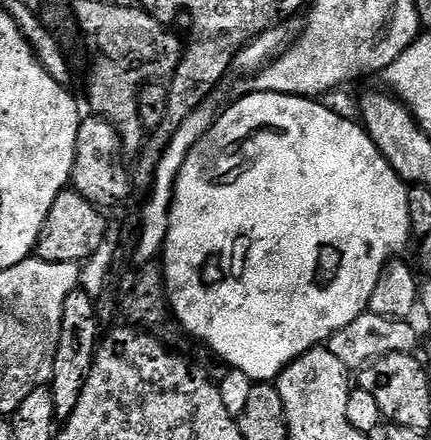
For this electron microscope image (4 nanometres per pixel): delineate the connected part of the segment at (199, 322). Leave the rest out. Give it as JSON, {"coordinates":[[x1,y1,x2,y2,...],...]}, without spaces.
{"coordinates":[[246,92,246,97,241,97,225,114,218,116,214,120,213,125,203,135,203,139,199,139,199,143,195,143,195,147,191,147,191,155,187,155,187,163,183,163,183,171,179,171,179,179,173,188,173,205,169,208,169,230,165,235,165,243,163,246,163,268,165,270,165,295,169,303,169,308,182,330,186,334,190,333,193,337,198,337,211,352,217,357,222,357,226,361,228,368,238,369,245,375,249,376,254,383,273,383,282,371,287,368,295,359,299,359,308,349,315,349,324,346,330,337,334,337,336,333,343,327,347,327,347,323,351,323,361,313,366,312,371,299,371,291,375,291,375,283,379,283,379,275,383,271,383,267,388,265,390,260,401,255,401,252,408,247,411,242,411,234,409,231,409,216,407,215,407,195,410,186,402,181,401,176,394,171,391,163,387,163,387,159,383,159,383,155,375,147,375,143,371,143,371,139,366,135,364,128,356,120,348,121,345,117,340,117,333,109,321,105,320,100,310,99,308,97,292,97,291,95,279,95,278,93,255,93]]}

